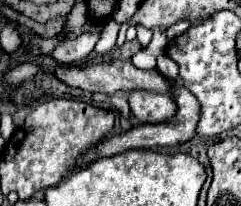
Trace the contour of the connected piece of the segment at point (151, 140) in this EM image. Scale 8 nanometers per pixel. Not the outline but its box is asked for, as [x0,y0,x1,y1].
[76,85,200,169]

